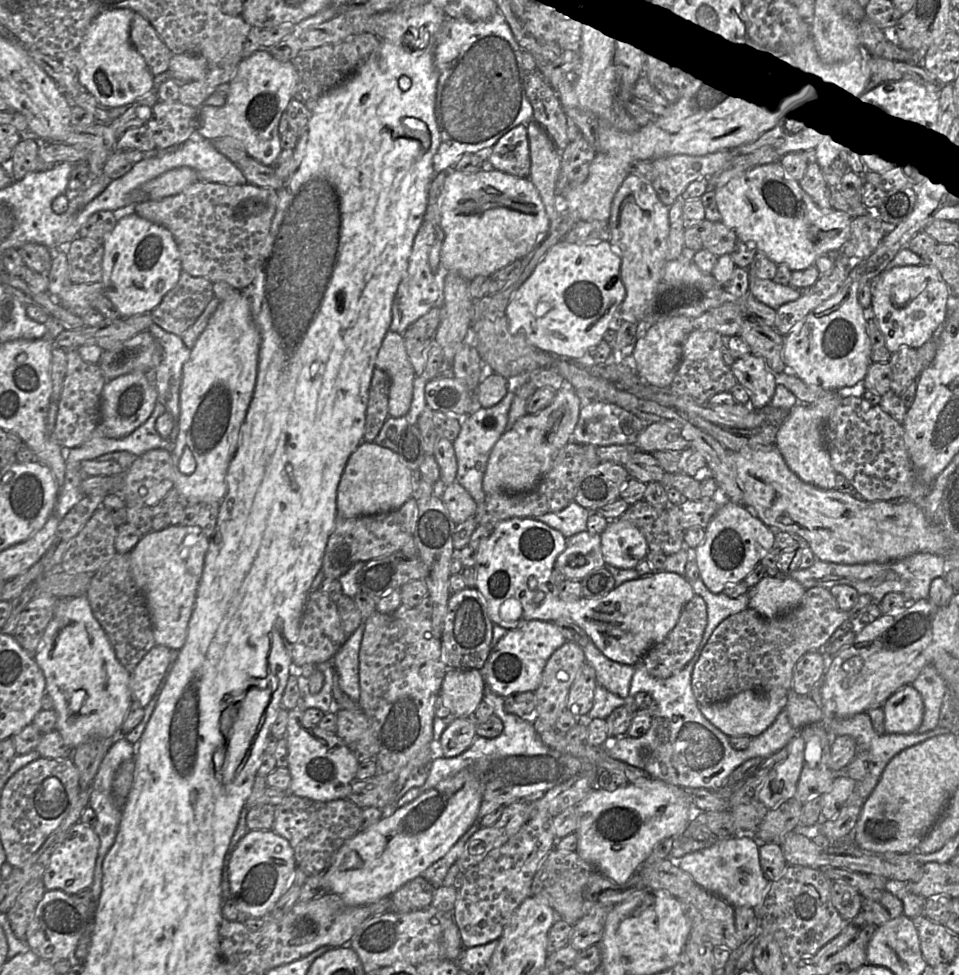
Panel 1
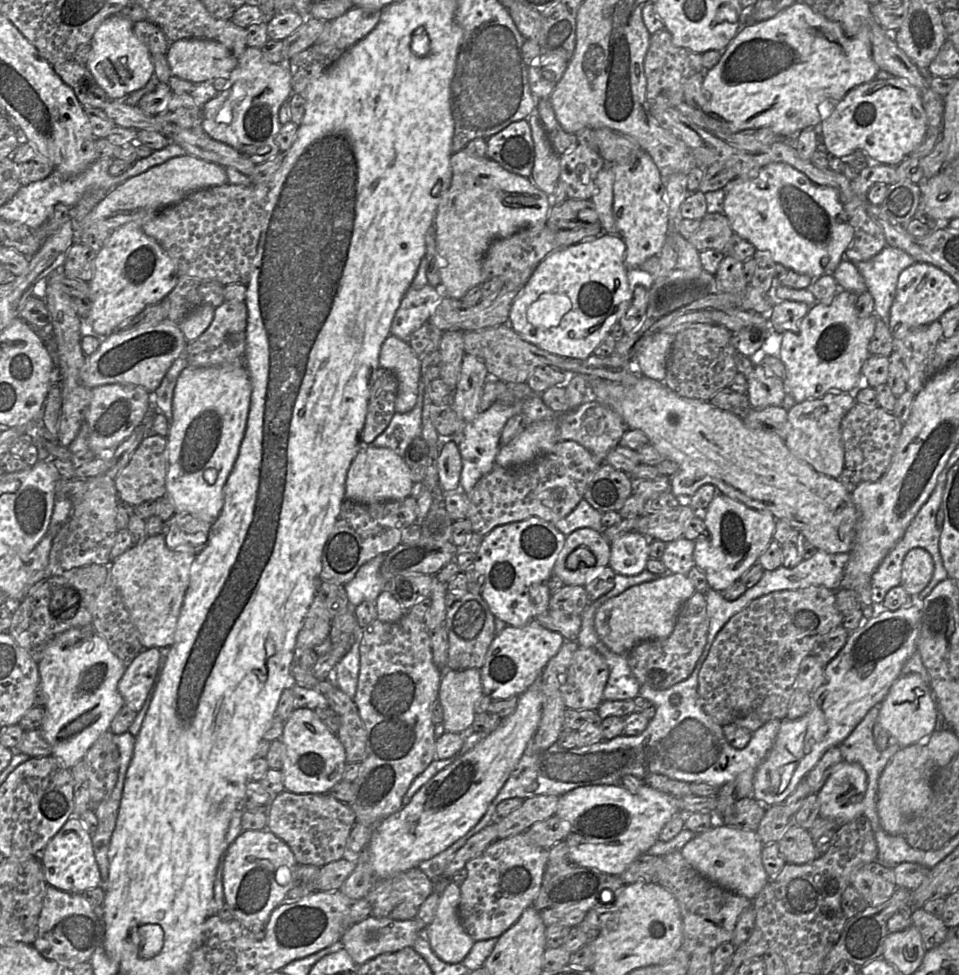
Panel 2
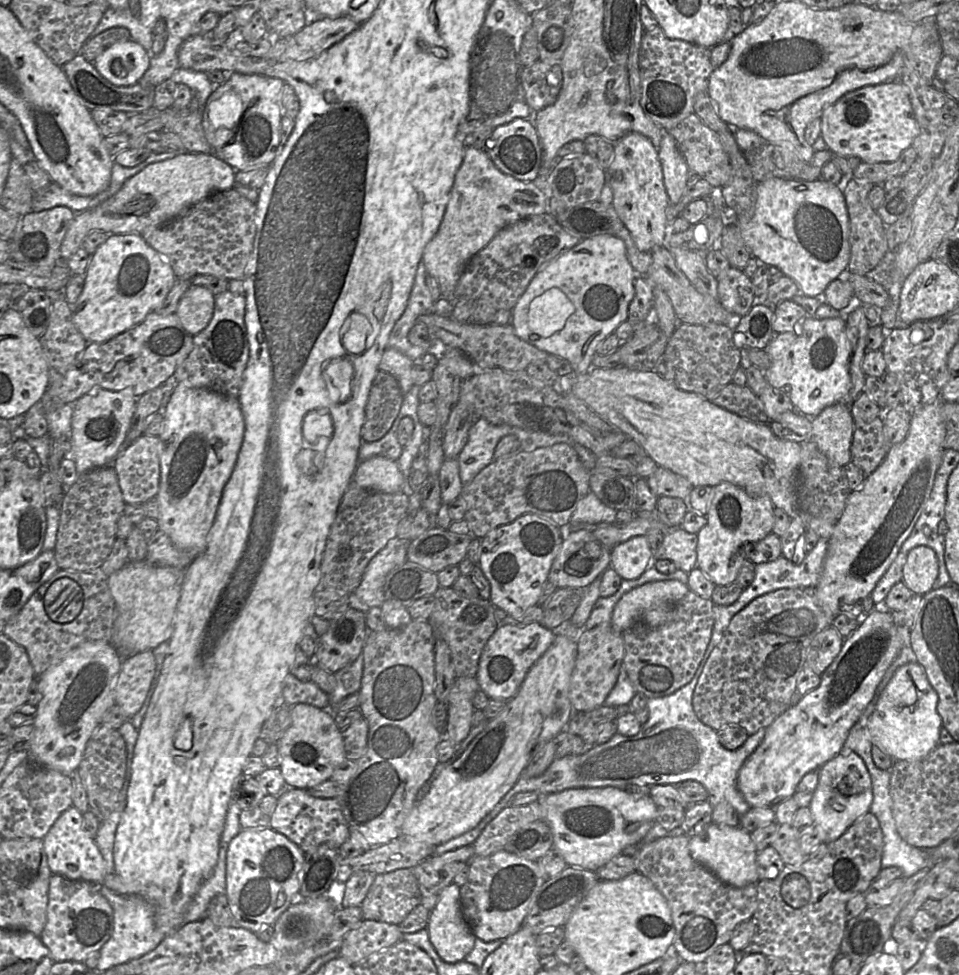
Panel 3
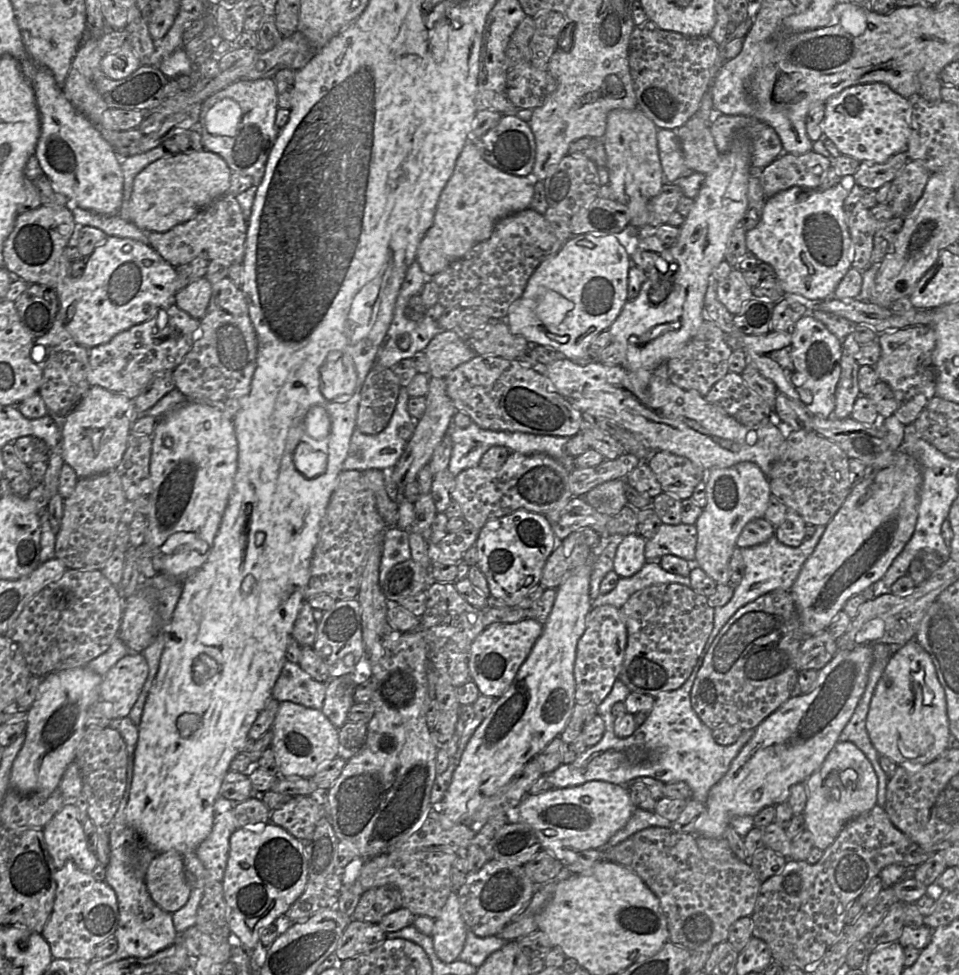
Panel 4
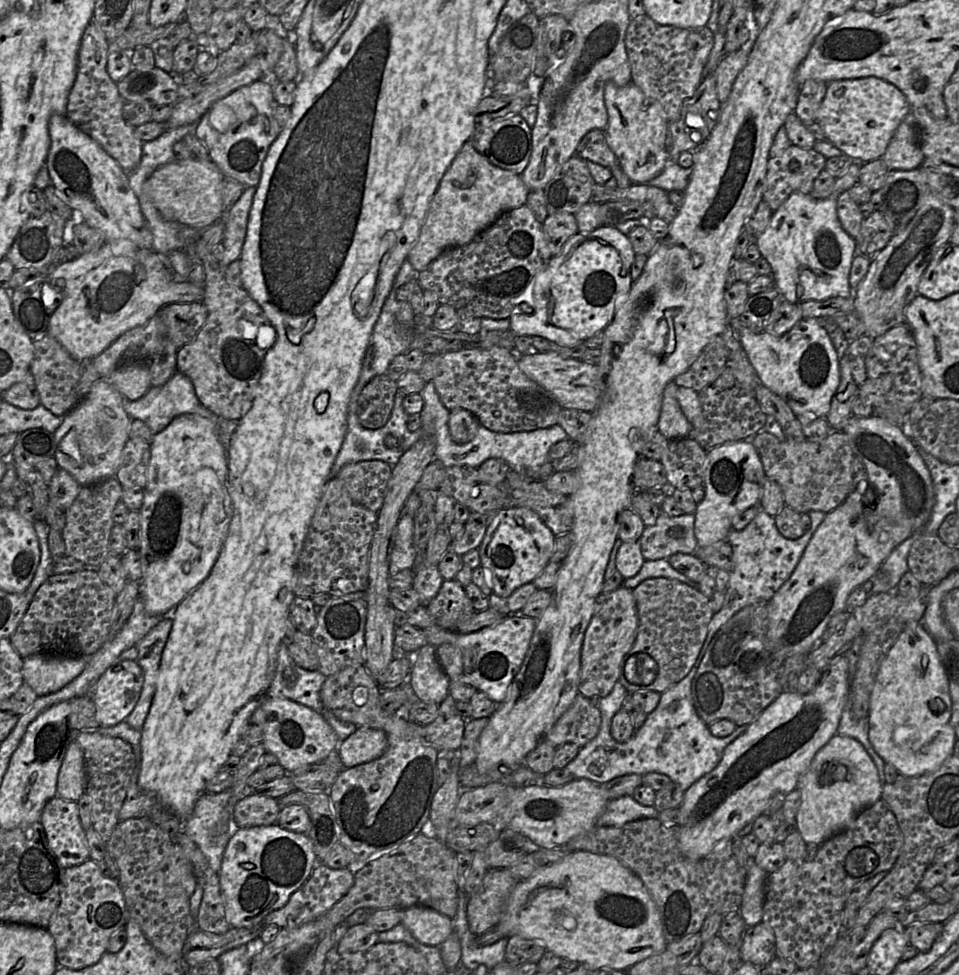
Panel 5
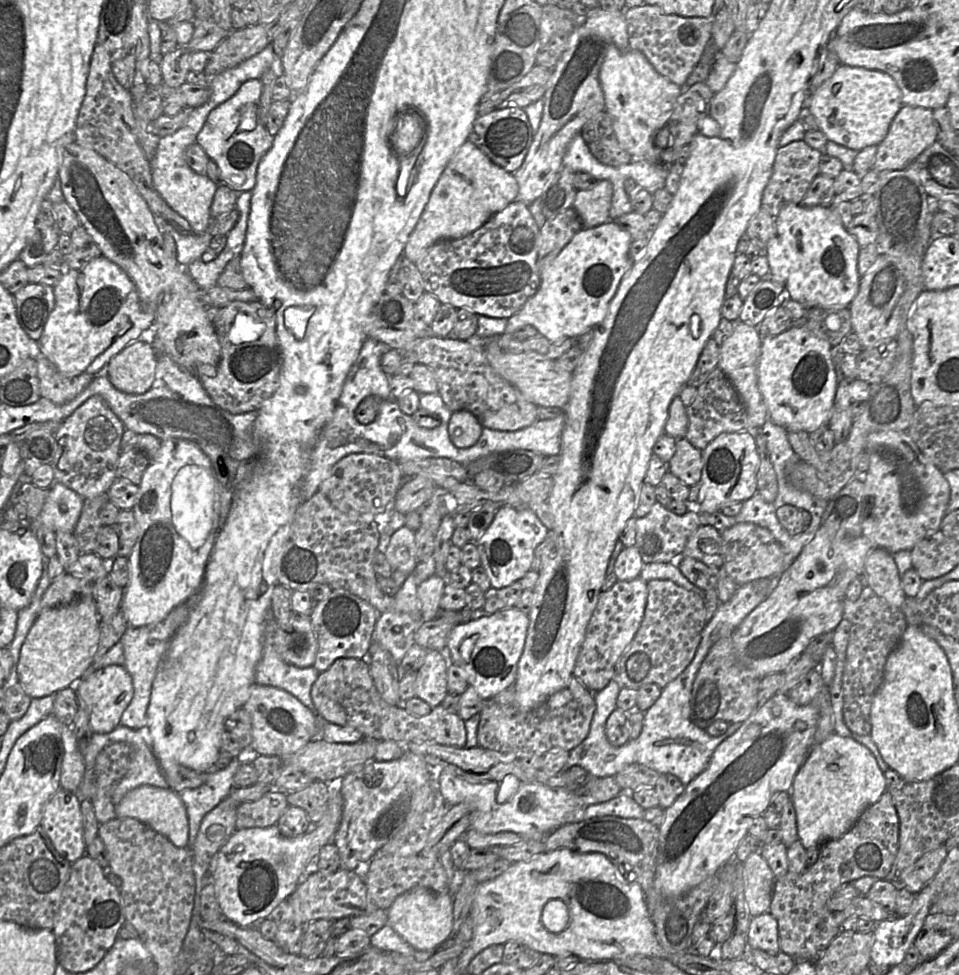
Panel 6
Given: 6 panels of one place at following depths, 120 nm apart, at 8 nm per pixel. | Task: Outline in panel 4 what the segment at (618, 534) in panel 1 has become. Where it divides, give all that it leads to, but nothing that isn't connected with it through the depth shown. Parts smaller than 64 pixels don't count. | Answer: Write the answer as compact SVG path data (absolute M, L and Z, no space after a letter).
M638 534L624 536L617 547L613 571L619 577L631 577L647 563L645 557L646 540Z

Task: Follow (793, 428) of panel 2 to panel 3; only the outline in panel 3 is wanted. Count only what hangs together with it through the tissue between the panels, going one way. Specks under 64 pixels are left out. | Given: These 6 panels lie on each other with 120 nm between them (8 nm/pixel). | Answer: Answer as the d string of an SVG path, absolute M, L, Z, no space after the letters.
M835 403L812 418L812 441L833 463L844 467L851 461L854 420L850 405Z

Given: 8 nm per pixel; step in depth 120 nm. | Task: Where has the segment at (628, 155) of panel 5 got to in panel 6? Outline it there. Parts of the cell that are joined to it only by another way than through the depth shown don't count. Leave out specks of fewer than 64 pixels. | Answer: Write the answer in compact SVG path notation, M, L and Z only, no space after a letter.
M610 46L607 50L600 67L599 81L604 94L605 111L611 119L620 146L631 155L632 160L646 160L650 137L654 131L663 127L672 115L677 99L681 95L680 86L659 74L640 51L630 49L627 52L621 52L615 46Z

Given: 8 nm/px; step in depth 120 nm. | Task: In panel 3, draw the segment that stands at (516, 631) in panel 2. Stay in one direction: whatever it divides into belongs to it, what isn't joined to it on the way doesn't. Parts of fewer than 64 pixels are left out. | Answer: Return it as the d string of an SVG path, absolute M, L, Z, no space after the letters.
M538 623L499 624L485 644L476 679L480 689L490 699L510 700L518 692L527 673L536 661L552 645L556 632Z

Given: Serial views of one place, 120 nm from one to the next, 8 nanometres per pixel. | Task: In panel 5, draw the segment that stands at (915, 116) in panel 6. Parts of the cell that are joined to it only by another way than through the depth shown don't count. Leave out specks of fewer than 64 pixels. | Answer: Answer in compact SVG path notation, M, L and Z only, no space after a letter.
M909 112L896 129L881 159L889 170L912 170L921 166L925 156L918 142L918 129Z

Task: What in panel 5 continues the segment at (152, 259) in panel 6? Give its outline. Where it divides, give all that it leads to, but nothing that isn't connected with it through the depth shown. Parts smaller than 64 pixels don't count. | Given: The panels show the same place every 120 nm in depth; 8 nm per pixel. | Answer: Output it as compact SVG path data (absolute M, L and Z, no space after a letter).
M52 115L49 119L48 131L50 147L45 165L52 185L59 191L61 199L72 209L80 211L84 222L102 232L106 241L127 239L139 248L152 249L153 237L146 225L139 200L130 187L129 176L116 160L90 136L78 129L66 115Z

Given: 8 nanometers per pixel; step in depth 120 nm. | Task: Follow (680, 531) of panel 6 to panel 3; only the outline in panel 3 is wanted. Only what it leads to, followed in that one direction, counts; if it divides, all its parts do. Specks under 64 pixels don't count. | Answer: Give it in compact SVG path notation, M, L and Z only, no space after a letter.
M677 527L664 534L661 546L652 554L652 558L667 559L674 563L677 570L690 572L696 566L697 534L689 533Z

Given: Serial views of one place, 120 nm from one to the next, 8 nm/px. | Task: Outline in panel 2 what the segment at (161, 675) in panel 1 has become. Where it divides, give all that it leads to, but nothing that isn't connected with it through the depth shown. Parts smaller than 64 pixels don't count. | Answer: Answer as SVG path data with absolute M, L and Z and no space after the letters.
M143 649L125 669L118 683L118 691L125 706L138 713L158 679L160 649Z

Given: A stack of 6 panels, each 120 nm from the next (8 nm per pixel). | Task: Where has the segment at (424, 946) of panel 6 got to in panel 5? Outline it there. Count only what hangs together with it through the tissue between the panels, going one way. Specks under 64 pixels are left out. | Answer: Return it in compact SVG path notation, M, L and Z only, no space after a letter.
M421 905L403 910L401 924L419 942L429 946L439 947L454 933L452 919Z

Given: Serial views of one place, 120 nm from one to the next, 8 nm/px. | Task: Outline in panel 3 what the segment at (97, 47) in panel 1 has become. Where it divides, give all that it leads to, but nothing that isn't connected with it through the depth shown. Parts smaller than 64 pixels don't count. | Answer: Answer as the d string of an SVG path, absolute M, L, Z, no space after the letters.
M129 39L106 48L93 61L94 67L106 80L116 86L138 83L148 70L151 53Z

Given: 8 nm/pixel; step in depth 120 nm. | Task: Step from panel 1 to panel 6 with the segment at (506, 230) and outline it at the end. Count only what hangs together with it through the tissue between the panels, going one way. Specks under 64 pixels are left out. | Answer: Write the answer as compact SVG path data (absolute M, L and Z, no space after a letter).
M467 140L450 158L434 185L420 218L410 234L403 254L416 263L429 247L440 240L462 238L487 222L495 213L517 199L519 186L512 173L494 164L478 147Z

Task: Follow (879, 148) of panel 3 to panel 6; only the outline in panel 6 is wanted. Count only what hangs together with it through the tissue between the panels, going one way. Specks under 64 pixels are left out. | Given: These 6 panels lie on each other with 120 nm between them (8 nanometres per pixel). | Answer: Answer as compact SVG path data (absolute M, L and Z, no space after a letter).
M839 64L831 78L812 92L805 106L808 106L819 130L829 141L860 152L868 146L880 144L886 137L890 124L903 103L900 88L887 73Z

